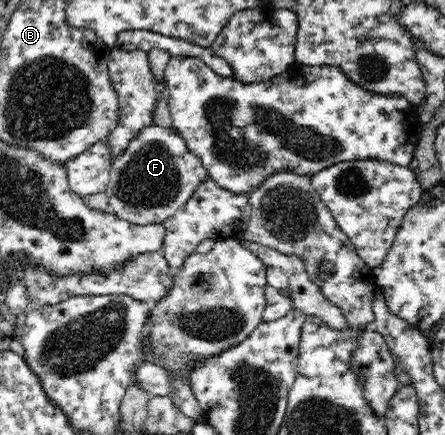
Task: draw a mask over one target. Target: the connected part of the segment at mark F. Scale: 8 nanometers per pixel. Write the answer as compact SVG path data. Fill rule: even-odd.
M154 123L141 129L129 147L112 161L105 193L111 213L119 219L133 225L162 224L191 199L201 181L209 178L202 161L189 151L176 130Z

